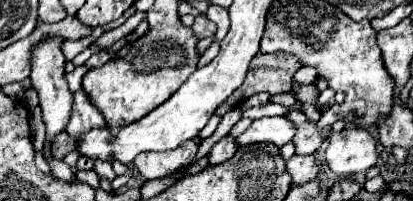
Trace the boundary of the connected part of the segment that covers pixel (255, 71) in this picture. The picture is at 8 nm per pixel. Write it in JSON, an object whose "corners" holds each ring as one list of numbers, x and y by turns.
{"corners":[[257,53,249,65,249,71,247,71,247,77,243,81,243,87,239,87,219,109,217,109,217,115,225,115,227,111,231,111,233,107,237,107,243,99,255,95,255,93,261,93,261,91,267,91,267,93,293,93,297,97,299,103,309,103,309,105,317,105,317,99,319,99,319,91,315,87,315,83,311,85,297,85,293,83,293,75,295,71,299,69,299,59,297,57,291,57,291,53]]}

